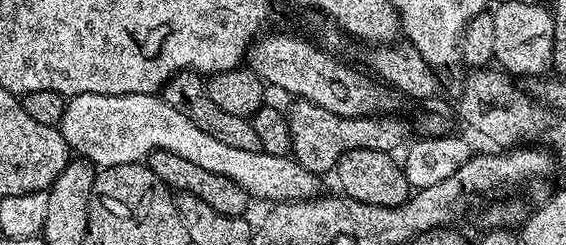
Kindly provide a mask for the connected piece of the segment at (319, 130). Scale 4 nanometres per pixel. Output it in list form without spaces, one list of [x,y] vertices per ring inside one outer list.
[[[302,100],[292,101],[286,116],[291,133],[291,154],[296,162],[312,170],[316,176],[323,176],[326,170],[327,173],[334,171],[345,152],[353,152],[357,148],[369,148],[373,152],[395,152],[399,145],[402,147],[408,141],[407,126],[399,116],[342,118],[317,104]]]

